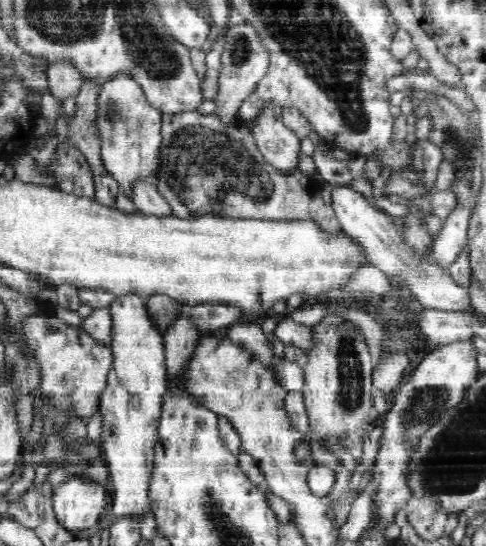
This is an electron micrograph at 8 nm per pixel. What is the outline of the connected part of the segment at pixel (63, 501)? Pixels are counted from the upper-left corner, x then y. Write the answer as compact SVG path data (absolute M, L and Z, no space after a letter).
M70 478L53 489L51 507L58 521L68 530L89 530L98 523L106 505L106 490L88 479Z

